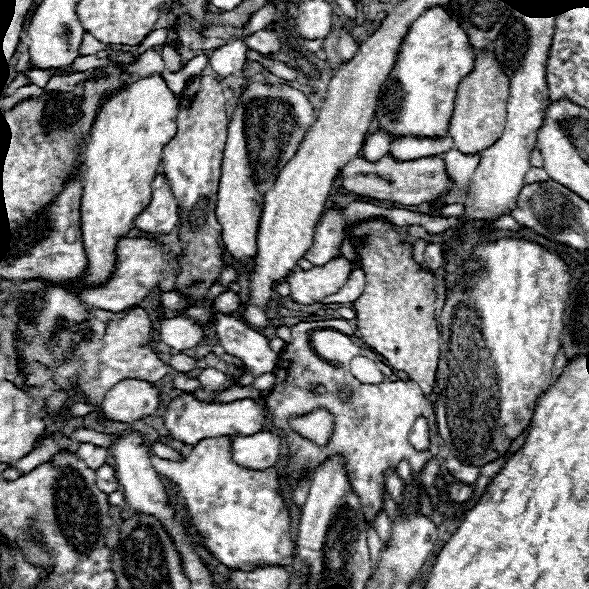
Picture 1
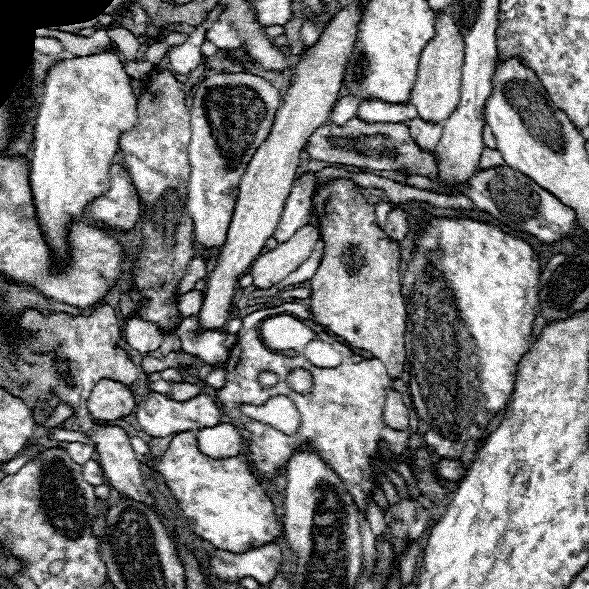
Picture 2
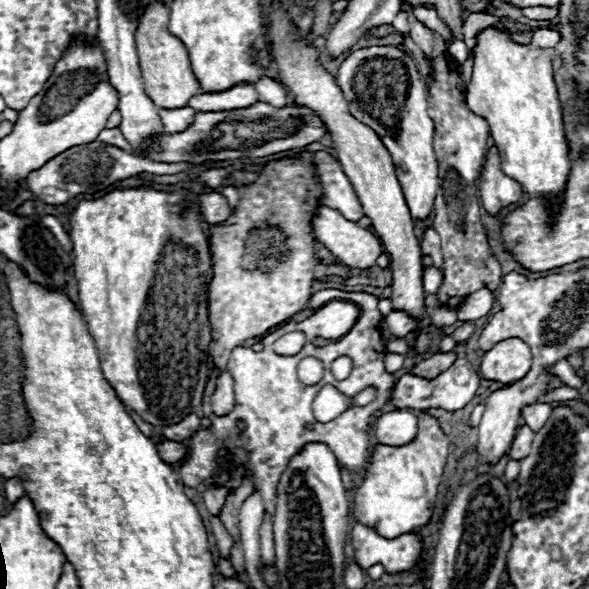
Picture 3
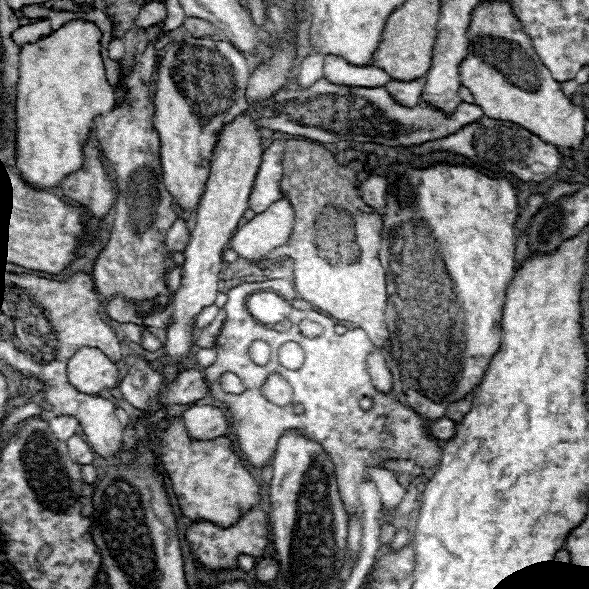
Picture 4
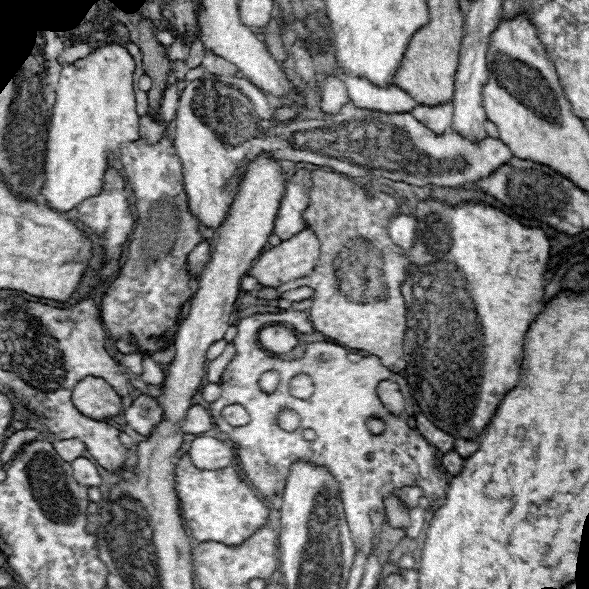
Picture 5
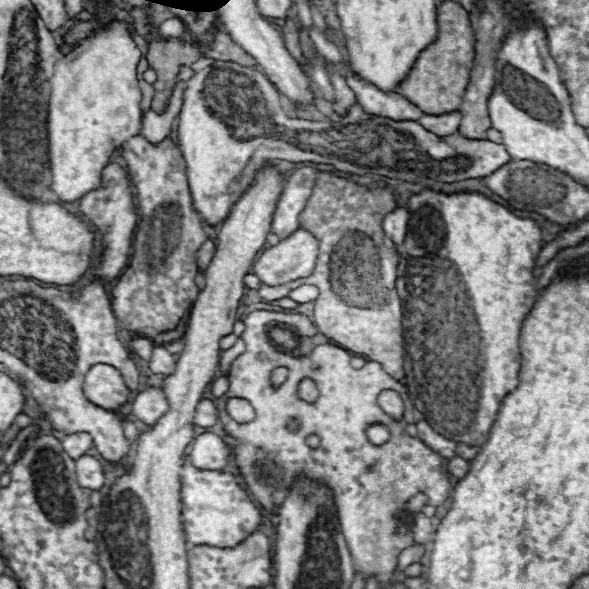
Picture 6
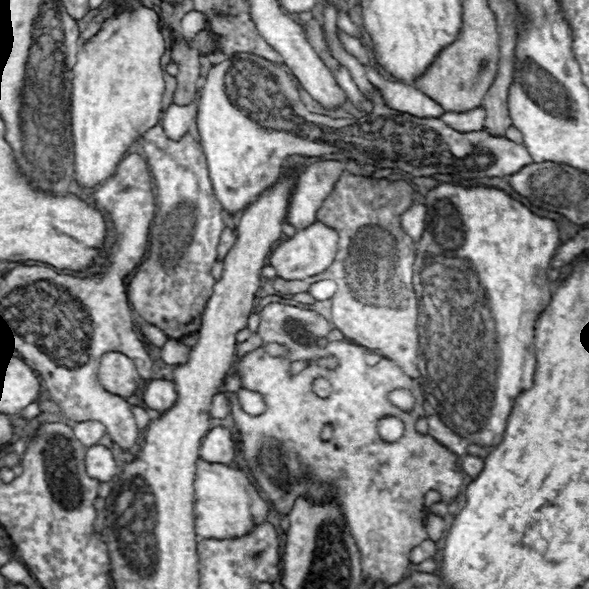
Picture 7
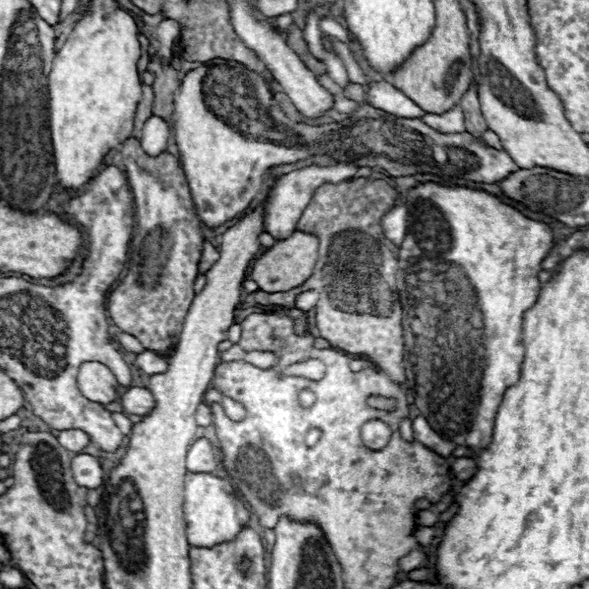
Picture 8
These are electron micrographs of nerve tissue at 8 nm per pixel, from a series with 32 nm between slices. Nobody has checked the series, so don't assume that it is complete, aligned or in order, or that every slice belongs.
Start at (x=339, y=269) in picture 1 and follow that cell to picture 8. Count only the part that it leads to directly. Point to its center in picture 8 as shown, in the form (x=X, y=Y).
(x=290, y=263)

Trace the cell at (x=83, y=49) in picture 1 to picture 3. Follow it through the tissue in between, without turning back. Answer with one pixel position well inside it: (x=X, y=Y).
(x=549, y=14)

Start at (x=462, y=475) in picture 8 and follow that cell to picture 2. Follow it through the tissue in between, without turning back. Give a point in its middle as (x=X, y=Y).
(x=451, y=471)

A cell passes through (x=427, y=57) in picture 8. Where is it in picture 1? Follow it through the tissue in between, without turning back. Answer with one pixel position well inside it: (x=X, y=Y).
(x=479, y=117)

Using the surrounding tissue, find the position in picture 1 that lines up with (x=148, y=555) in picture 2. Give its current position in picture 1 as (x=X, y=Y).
(x=158, y=569)

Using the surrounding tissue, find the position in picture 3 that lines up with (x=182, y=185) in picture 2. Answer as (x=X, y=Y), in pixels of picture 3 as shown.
(x=441, y=161)

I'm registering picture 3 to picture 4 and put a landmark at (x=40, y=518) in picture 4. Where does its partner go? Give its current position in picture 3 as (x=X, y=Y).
(x=561, y=520)

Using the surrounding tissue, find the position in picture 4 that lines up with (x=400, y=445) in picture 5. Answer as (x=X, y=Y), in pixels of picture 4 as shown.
(x=391, y=420)

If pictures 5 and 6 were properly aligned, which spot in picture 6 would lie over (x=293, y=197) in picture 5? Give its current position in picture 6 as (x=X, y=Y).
(x=292, y=197)

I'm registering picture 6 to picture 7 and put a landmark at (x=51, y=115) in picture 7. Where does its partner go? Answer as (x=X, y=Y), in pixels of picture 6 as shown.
(x=30, y=127)

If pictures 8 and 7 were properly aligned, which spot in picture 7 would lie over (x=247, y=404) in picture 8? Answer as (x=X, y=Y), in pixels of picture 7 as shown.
(x=264, y=396)

